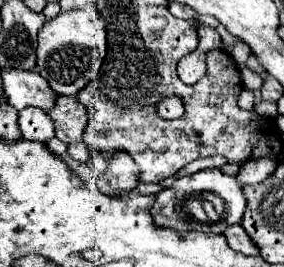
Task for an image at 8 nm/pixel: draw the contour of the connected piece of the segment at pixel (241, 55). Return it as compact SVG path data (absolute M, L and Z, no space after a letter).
M235 43L235 45L227 45L225 51L235 59L237 65L245 65L247 57L251 55L251 49L245 43Z

